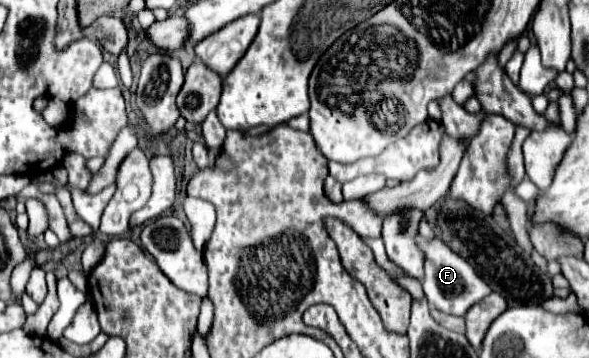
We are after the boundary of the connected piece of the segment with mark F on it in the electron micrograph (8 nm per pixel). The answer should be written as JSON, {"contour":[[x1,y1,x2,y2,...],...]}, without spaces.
{"contour":[[419,236,419,244,423,244,423,252,427,256,423,290,425,290,429,304,433,304,437,310,441,310,445,314,465,314,471,308,471,304,483,300,483,296,487,296,487,294,491,294,491,288,475,274,475,270,467,264,467,260,463,260,459,254,455,254,447,244,443,244,437,238,433,242,425,242,421,236]]}

